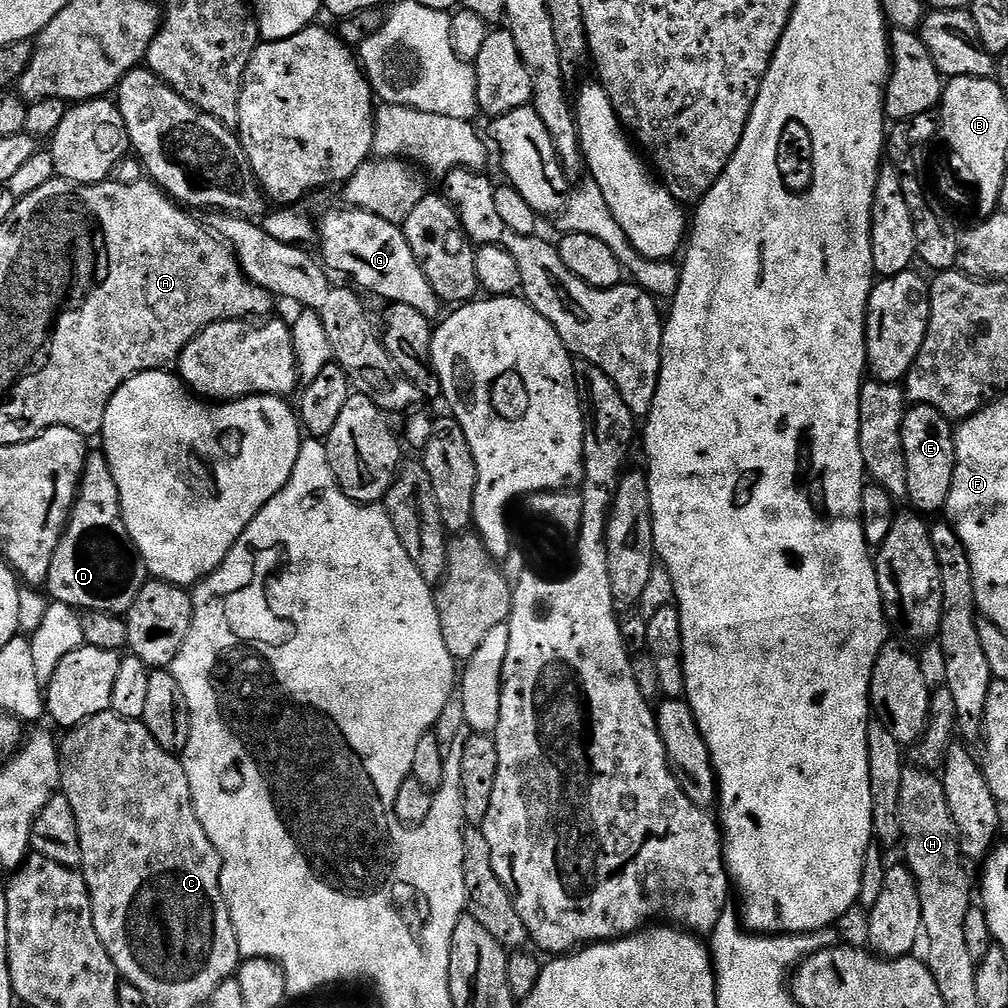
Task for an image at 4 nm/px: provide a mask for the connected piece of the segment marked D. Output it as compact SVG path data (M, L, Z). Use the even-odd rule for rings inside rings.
M89 451L88 459L84 462L84 473L80 475L76 503L72 506L68 523L64 526L64 532L54 550L54 558L50 562L47 595L53 601L69 604L77 610L127 614L130 606L134 606L134 598L138 598L138 590L142 590L142 586L147 584L149 579L149 570L144 565L140 551L133 546L120 515L118 486L114 482L114 474L110 470L108 459L104 457L103 451Z

